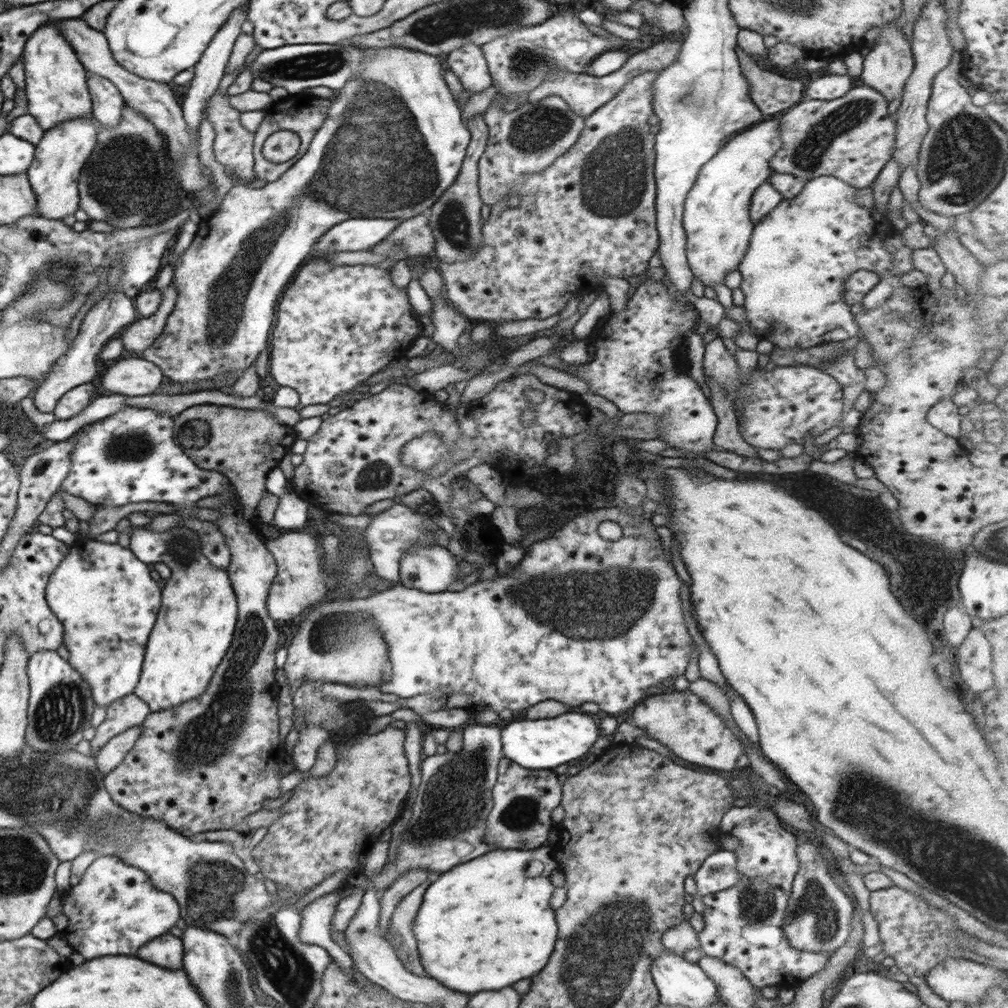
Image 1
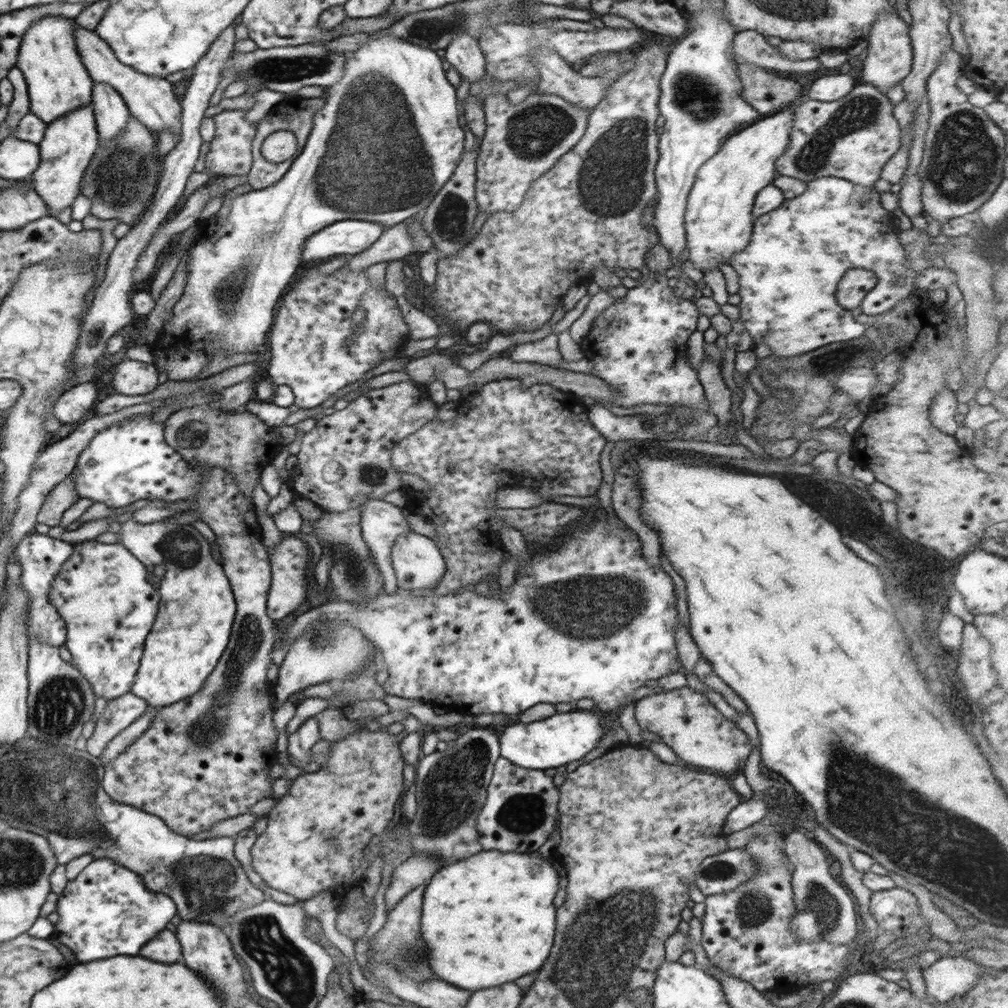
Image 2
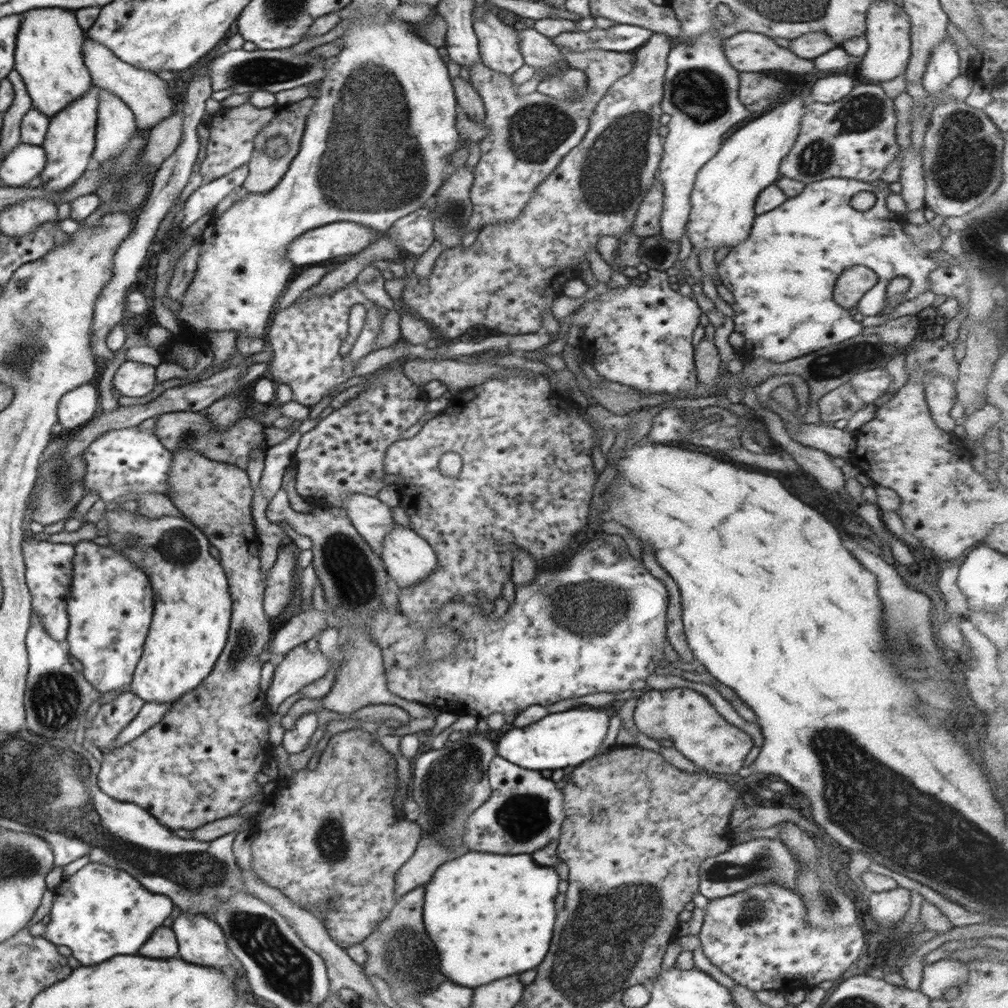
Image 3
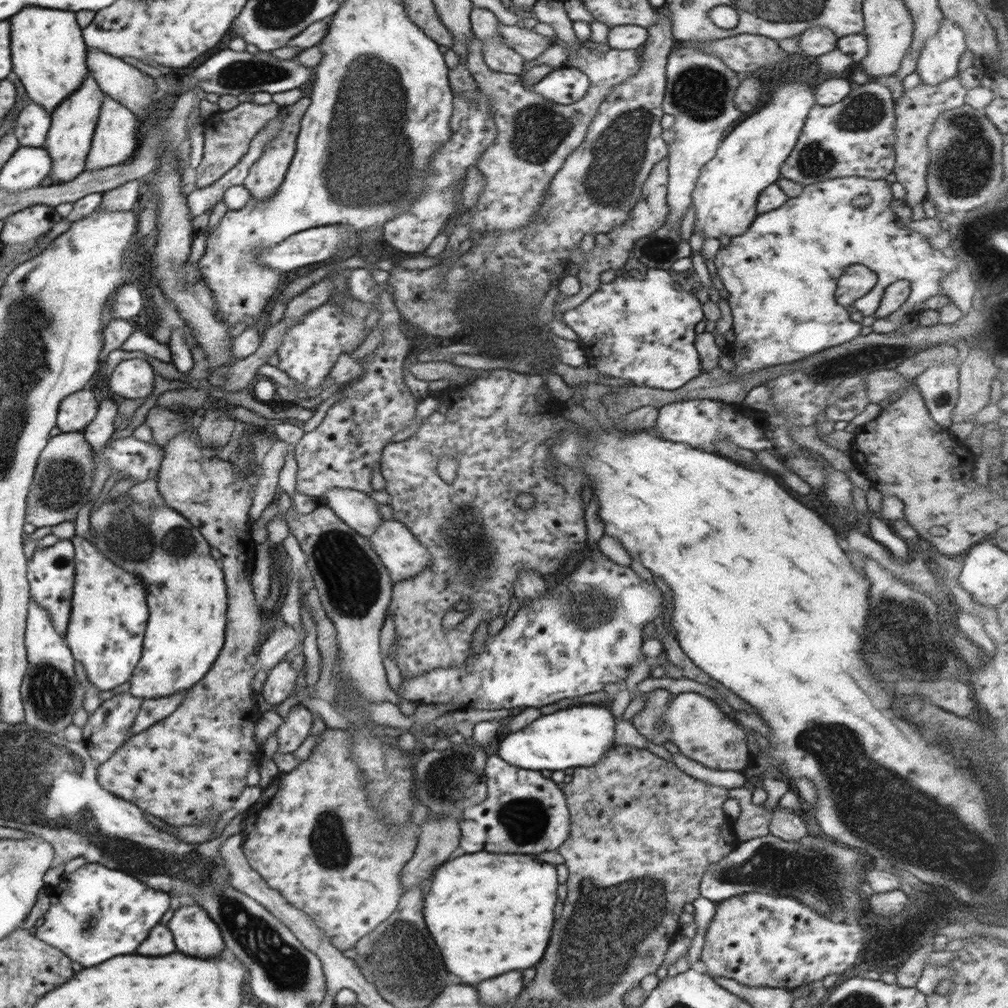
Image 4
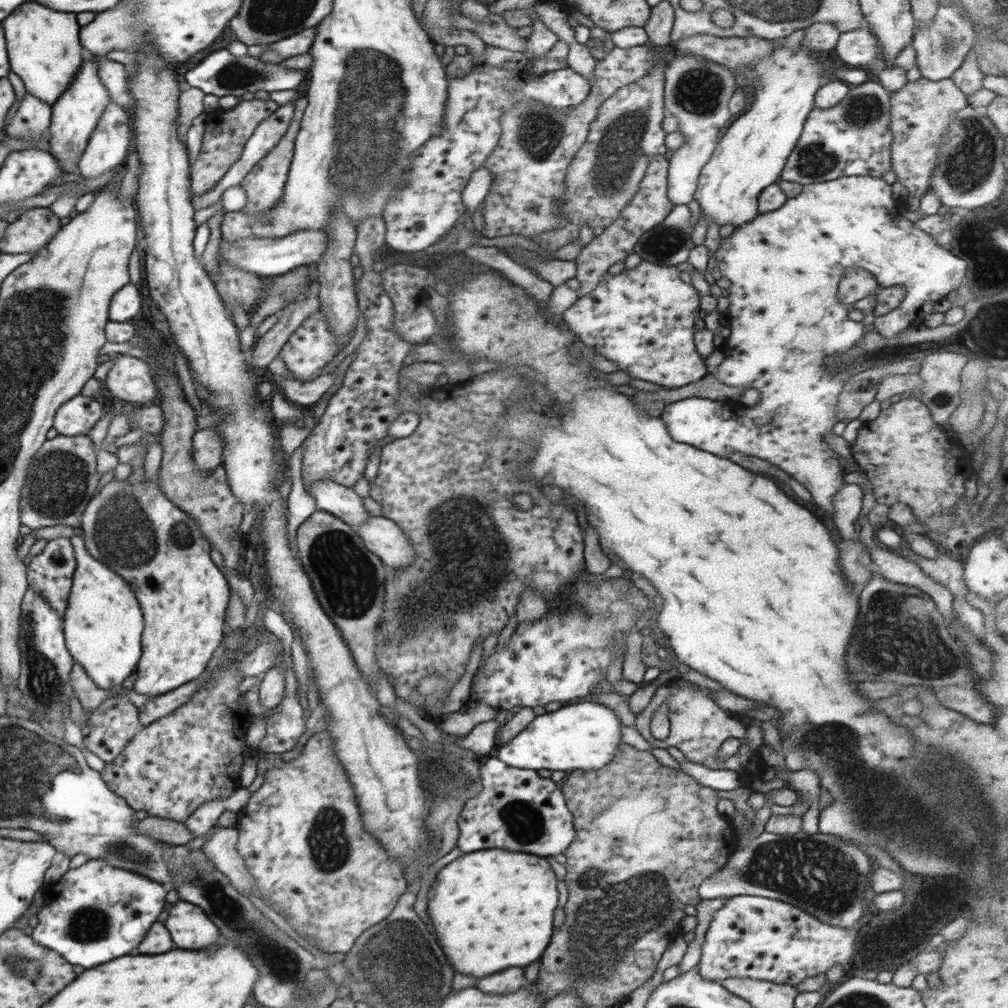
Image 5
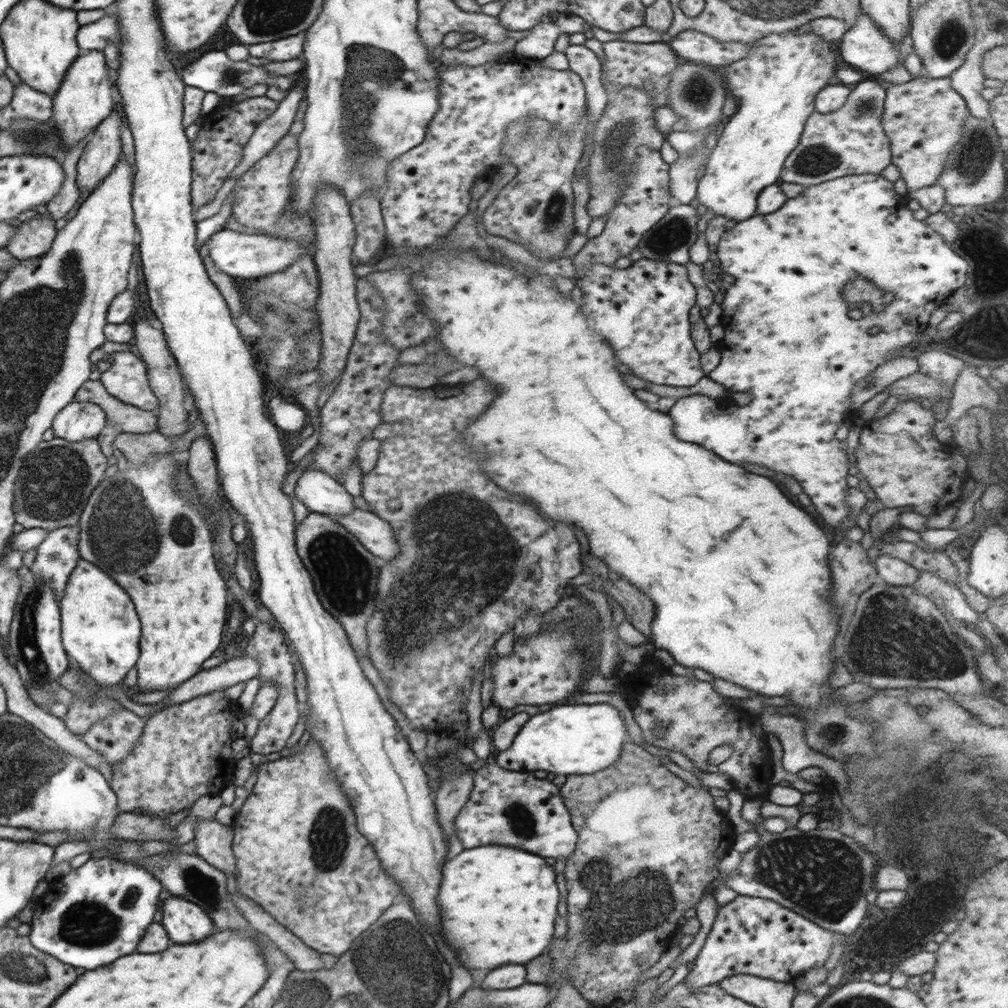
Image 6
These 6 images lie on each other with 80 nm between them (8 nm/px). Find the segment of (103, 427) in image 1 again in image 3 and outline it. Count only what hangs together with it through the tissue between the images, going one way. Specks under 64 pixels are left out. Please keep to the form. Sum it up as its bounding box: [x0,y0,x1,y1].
[82,426,173,506]

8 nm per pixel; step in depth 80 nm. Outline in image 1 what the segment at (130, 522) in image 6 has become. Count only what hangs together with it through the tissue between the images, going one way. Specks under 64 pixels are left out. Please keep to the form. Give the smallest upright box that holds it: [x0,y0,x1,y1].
[126,524,238,713]

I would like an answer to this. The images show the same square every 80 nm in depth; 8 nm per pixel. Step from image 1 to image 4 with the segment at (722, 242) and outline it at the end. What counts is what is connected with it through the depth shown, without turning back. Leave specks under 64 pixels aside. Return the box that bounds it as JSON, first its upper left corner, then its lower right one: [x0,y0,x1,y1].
[691,64,814,240]

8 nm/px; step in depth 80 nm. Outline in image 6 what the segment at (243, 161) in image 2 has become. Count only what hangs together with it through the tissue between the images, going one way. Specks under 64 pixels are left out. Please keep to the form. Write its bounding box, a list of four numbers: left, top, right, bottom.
[191,96,279,211]

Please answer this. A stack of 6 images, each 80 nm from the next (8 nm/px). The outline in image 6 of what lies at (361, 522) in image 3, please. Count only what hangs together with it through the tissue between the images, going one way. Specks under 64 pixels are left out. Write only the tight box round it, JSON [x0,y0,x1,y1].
[294,469,354,515]

